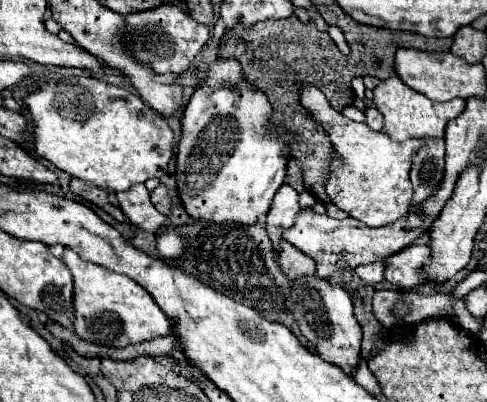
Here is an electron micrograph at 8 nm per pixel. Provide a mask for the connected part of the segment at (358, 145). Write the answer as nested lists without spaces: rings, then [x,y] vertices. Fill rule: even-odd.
[[[305,86],[301,92],[301,104],[323,124],[337,152],[333,170],[329,172],[329,180],[325,184],[333,204],[365,226],[385,226],[407,216],[413,194],[409,186],[411,158],[419,146],[425,146],[425,140],[397,142],[385,132],[375,132],[367,124],[353,122],[341,112],[333,110],[325,94],[315,86]]]

